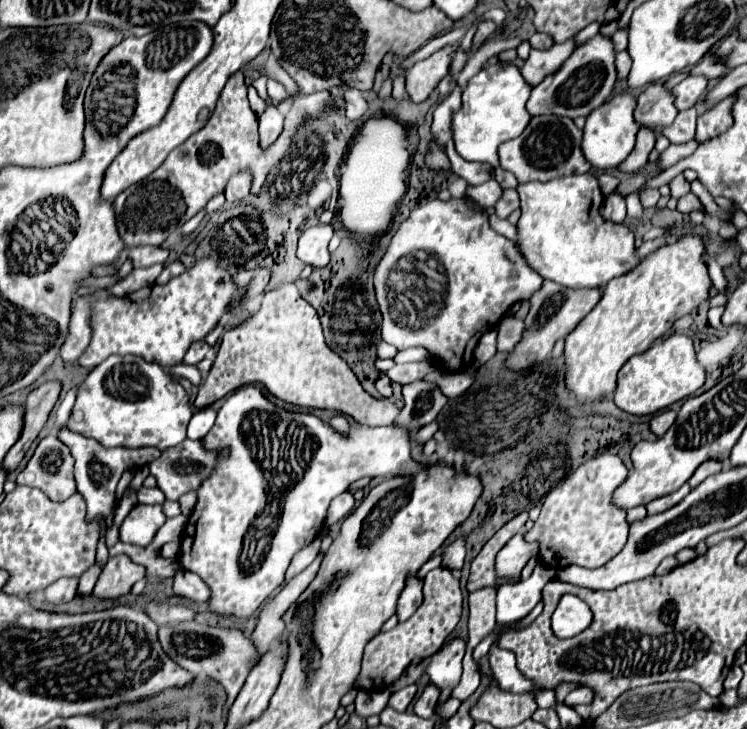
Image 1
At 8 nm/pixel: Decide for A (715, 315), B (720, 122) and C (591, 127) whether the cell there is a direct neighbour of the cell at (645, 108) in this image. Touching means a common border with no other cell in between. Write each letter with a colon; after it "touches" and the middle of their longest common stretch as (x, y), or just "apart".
A: apart
B: apart
C: touches (633, 113)

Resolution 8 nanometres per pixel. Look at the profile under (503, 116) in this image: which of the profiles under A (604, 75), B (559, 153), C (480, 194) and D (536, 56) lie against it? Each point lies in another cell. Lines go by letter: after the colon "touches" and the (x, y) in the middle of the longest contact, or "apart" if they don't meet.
A: touches (526, 103)
B: touches (499, 157)
C: touches (499, 184)
D: touches (525, 78)

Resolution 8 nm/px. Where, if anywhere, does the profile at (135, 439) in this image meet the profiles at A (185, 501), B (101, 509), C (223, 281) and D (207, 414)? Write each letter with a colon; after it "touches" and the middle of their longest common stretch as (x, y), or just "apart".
A: apart
B: touches (110, 447)
C: touches (132, 355)
D: touches (188, 424)

